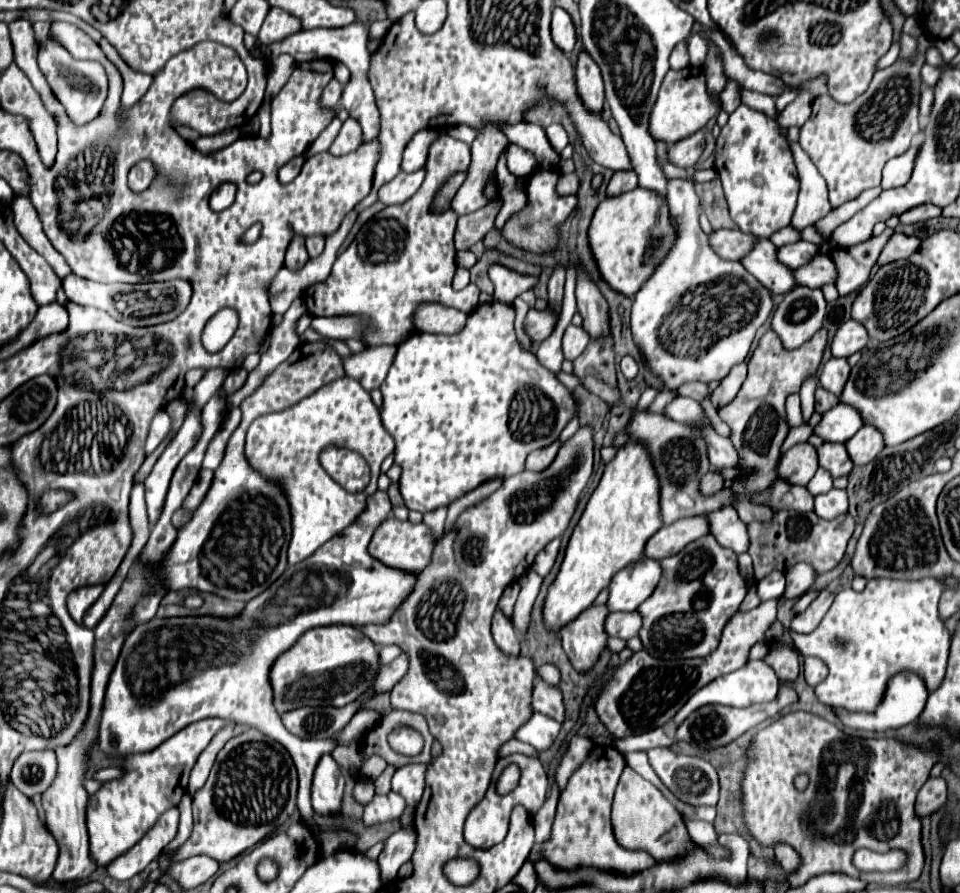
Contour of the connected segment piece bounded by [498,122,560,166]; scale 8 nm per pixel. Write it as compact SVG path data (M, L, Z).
M498 122L498 128L506 134L506 138L512 142L512 144L518 144L526 150L530 150L538 164L552 164L556 166L558 164L558 154L554 152L554 148L550 146L544 130L536 124L530 124L530 122L520 122L520 124L506 124L506 122Z

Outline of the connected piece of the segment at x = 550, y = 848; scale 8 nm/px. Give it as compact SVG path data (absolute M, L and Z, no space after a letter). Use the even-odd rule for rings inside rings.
M596 744L588 758L574 770L568 784L564 786L558 802L556 820L550 832L550 838L534 844L530 852L530 862L546 860L560 870L578 870L578 868L598 868L602 872L616 872L622 876L634 876L650 866L656 860L646 852L626 852L616 840L610 824L612 796L618 786L620 776L626 766L624 756L614 746Z

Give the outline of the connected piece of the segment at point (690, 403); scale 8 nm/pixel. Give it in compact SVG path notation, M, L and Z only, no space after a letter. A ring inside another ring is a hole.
M678 396L676 400L672 400L666 408L664 408L664 416L668 416L670 420L676 420L676 422L698 422L704 416L700 404L692 398L684 398L684 396Z

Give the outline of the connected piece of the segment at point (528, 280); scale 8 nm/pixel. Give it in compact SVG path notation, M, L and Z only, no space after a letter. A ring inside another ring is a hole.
M490 266L490 274L492 274L492 282L494 282L494 300L496 302L506 302L512 304L522 292L530 290L536 284L536 278L532 276L522 276L514 270L508 270L504 266Z

